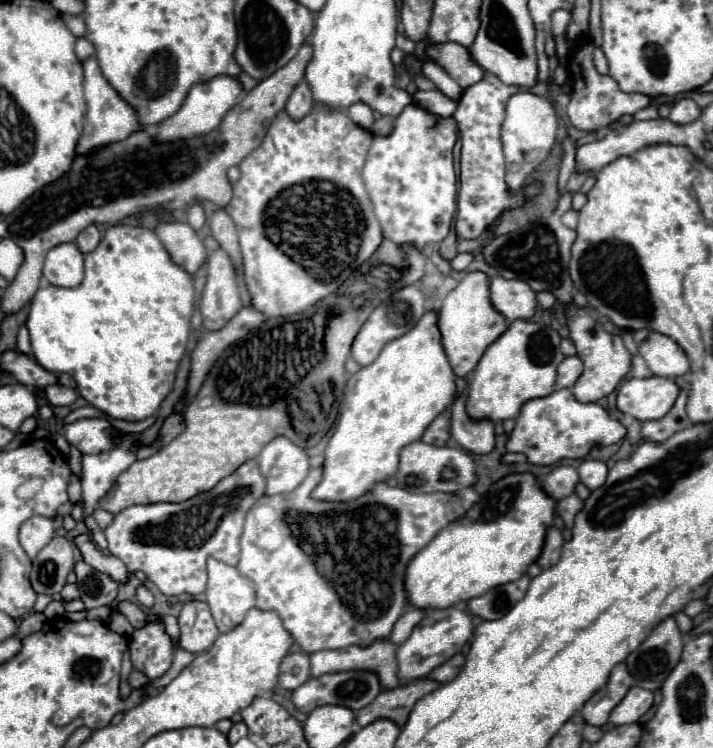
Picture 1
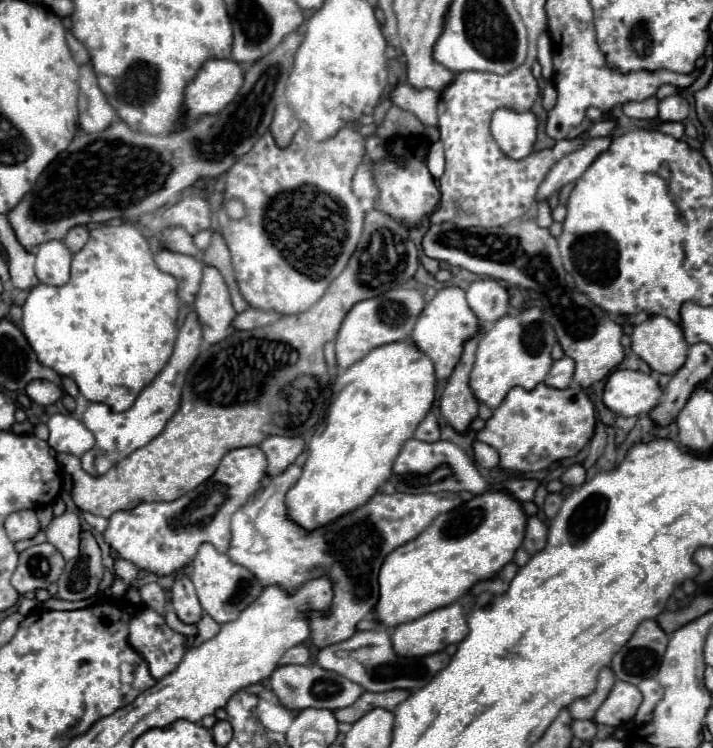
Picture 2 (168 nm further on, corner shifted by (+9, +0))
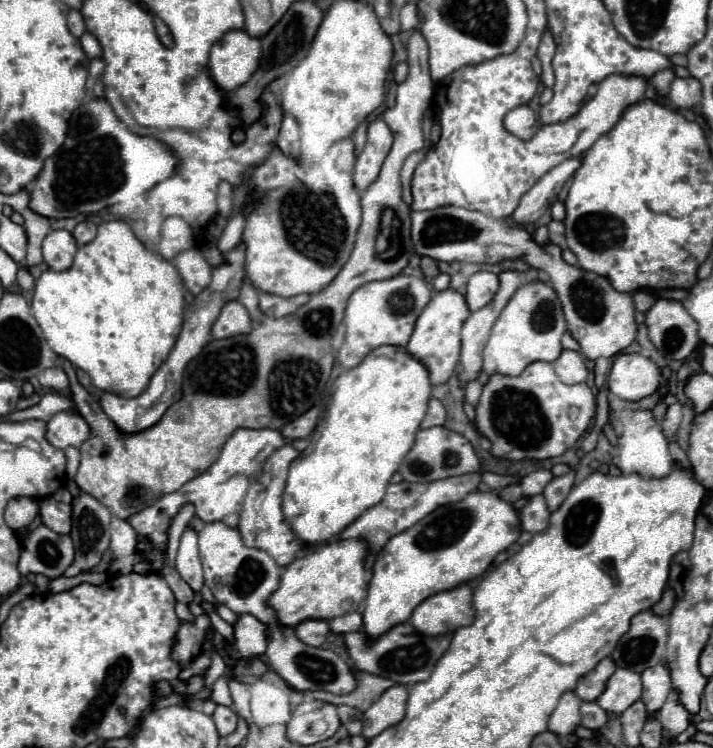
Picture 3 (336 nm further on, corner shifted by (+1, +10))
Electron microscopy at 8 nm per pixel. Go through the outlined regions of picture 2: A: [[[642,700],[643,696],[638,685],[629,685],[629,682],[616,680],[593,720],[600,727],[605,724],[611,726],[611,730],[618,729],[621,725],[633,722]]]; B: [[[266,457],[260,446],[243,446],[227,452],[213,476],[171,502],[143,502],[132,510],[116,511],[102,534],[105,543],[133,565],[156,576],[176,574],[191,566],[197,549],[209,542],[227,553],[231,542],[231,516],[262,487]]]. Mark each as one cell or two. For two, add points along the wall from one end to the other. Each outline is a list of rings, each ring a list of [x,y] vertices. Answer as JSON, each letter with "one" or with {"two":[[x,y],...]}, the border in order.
{"A":"one","B":"one"}

